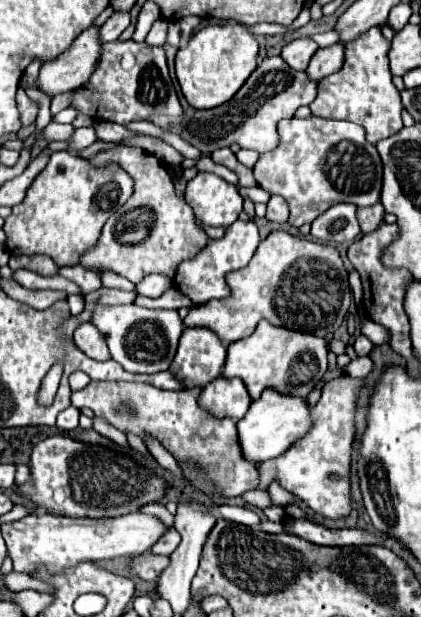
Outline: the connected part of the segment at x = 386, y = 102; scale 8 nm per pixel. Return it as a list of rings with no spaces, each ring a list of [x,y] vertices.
[[[371,28],[365,34],[357,36],[357,40],[345,44],[345,64],[339,72],[325,76],[319,82],[317,98],[309,104],[315,116],[325,116],[331,120],[349,120],[365,128],[365,136],[369,144],[377,144],[385,140],[397,130],[403,128],[401,120],[401,96],[399,90],[391,82],[389,70],[389,42],[381,36],[379,28]]]

